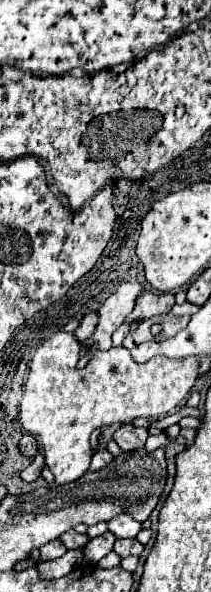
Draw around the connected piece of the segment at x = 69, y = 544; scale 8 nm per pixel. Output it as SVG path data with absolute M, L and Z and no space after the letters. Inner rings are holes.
M76 530L64 532L64 534L60 536L60 540L64 542L66 548L72 548L72 550L82 550L82 548L90 542L90 538L88 538L86 534L76 534Z

